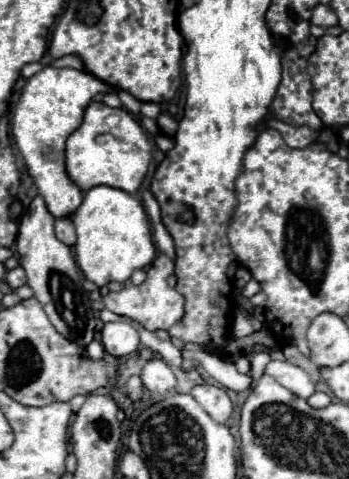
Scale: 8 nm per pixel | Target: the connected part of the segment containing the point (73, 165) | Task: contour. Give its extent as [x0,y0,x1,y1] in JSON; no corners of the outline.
[65,100,152,194]

